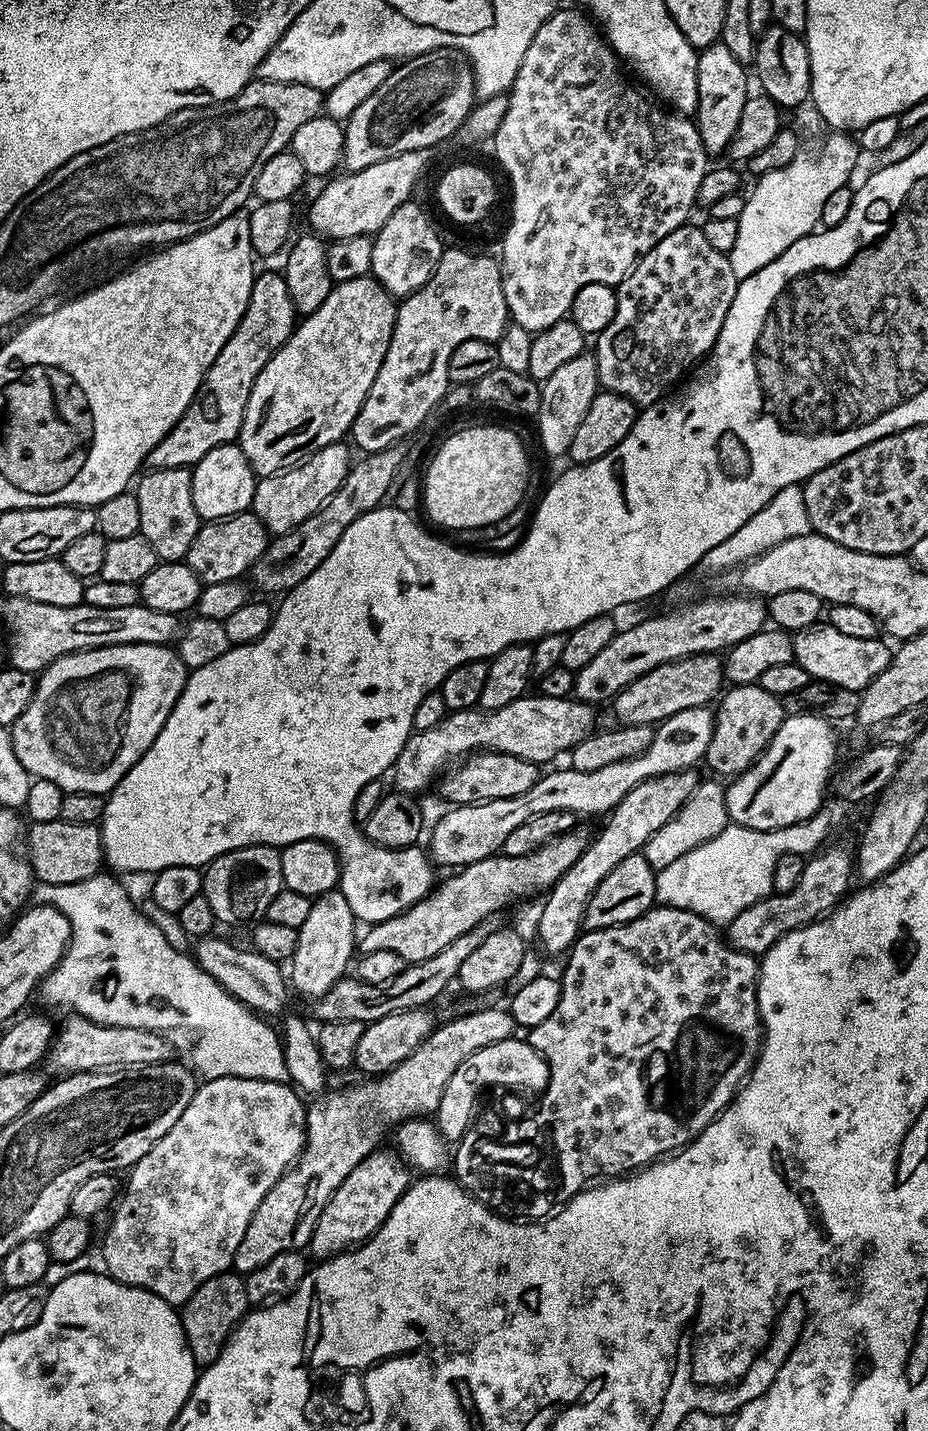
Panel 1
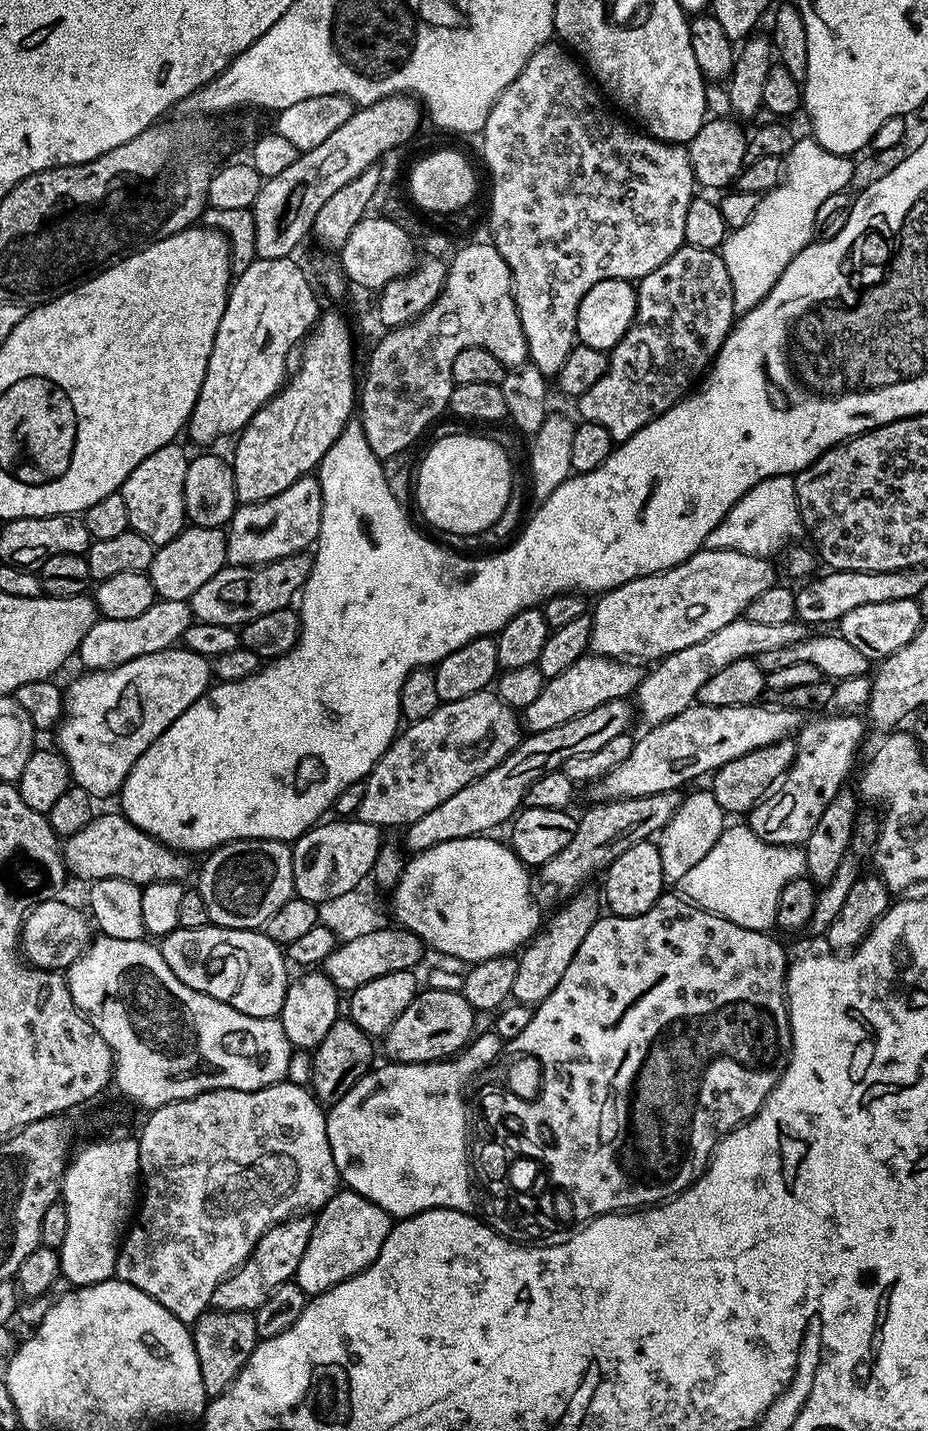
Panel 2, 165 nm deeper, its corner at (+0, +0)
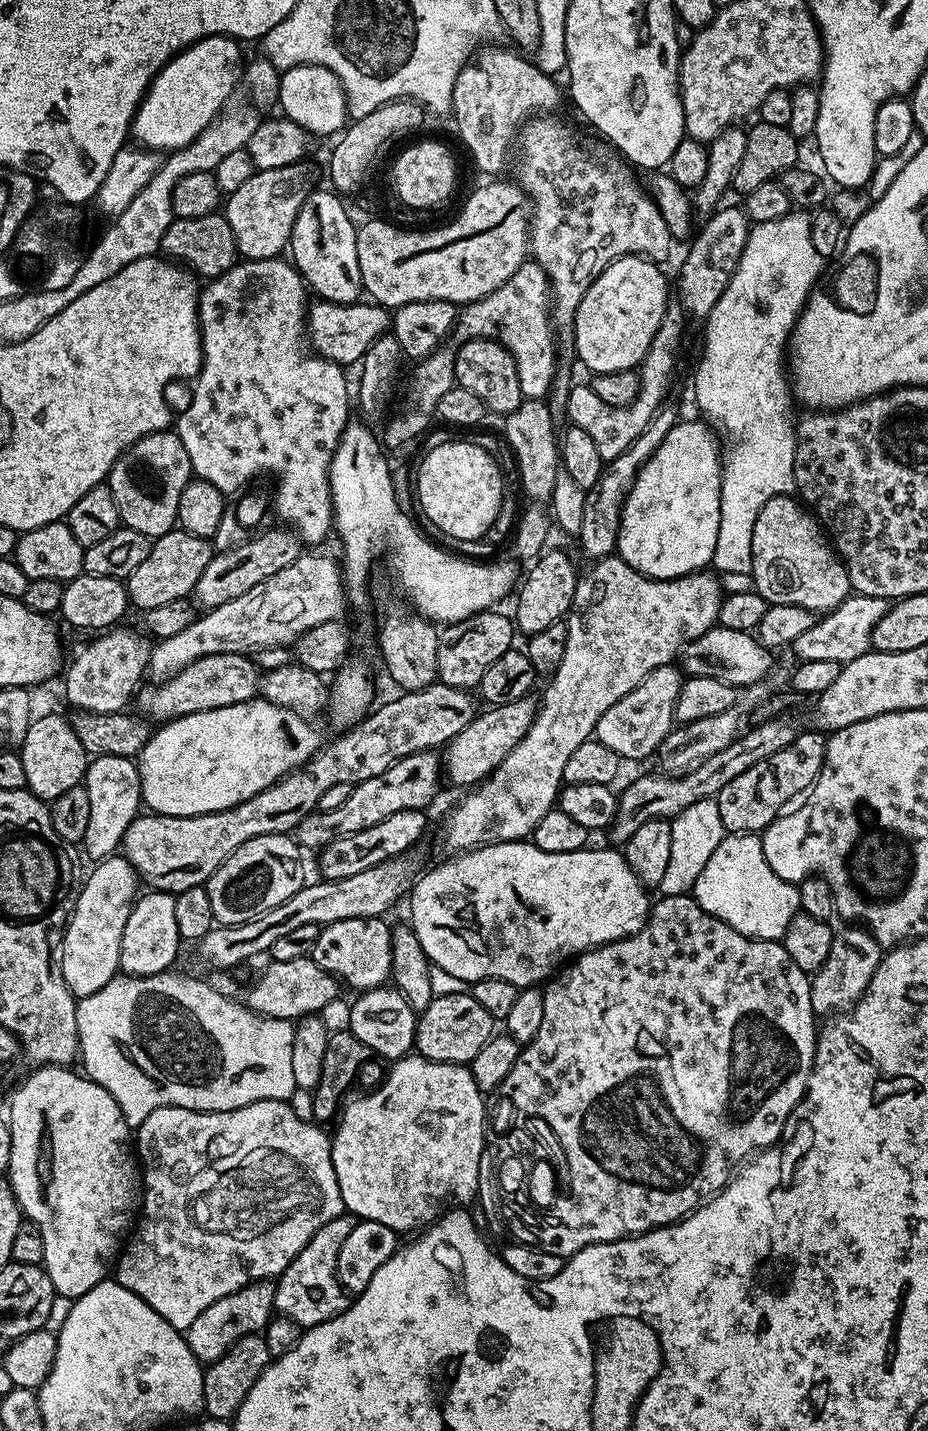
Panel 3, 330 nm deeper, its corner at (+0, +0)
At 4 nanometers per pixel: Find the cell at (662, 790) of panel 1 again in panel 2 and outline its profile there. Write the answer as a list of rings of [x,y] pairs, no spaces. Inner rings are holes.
[[[576,894],[571,897],[569,904],[564,904],[552,917],[547,917],[546,923],[540,931],[532,937],[530,943],[519,953],[518,974],[514,977],[514,990],[511,999],[517,1004],[535,1006],[541,1004],[558,986],[562,974],[570,967],[570,961],[578,946],[582,946],[582,938],[590,934],[590,926],[600,919],[602,915],[602,900],[599,895],[580,896]]]

